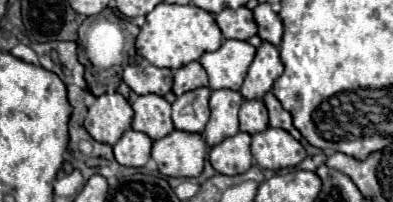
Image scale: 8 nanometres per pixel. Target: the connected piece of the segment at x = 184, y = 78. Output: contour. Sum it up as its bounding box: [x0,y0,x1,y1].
[172,62,208,96]

